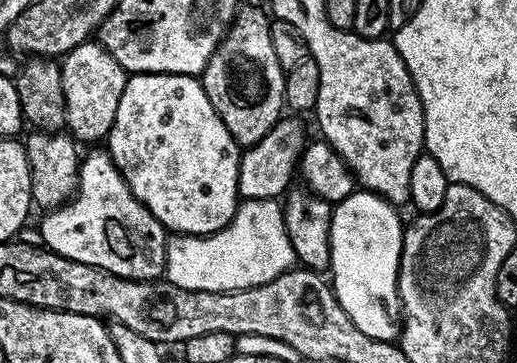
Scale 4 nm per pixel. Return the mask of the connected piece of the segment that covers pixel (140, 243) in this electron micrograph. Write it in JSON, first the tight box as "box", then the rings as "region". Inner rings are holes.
{"box":[41,150,168,280],"region":[[[90,150],[85,153],[84,159],[81,161],[78,170],[78,190],[73,197],[60,205],[59,208],[47,211],[46,216],[42,220],[42,240],[41,243],[50,251],[60,254],[64,258],[72,258],[76,262],[84,262],[88,266],[96,266],[108,270],[112,274],[116,274],[120,278],[128,278],[129,280],[157,280],[165,273],[166,270],[166,242],[168,239],[167,229],[162,227],[162,223],[144,207],[139,200],[134,197],[132,190],[128,186],[128,182],[124,182],[124,178],[120,174],[118,167],[114,165],[114,161],[110,159],[109,151],[94,152],[98,150]]]}

